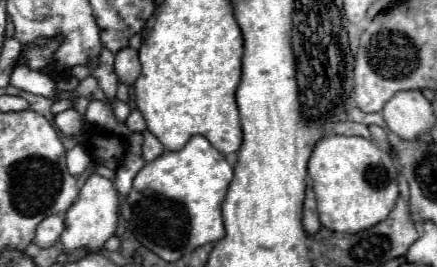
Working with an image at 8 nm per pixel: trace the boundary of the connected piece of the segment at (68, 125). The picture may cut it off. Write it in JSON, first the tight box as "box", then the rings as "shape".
{"box":[55,109,83,135],"shape":[[[67,109],[55,117],[55,125],[65,133],[65,135],[77,135],[83,125],[83,115],[77,109]]]}

